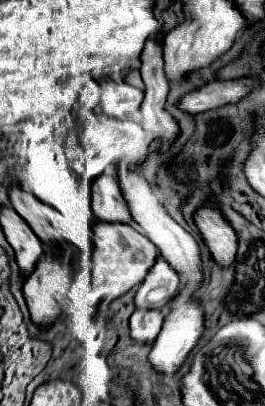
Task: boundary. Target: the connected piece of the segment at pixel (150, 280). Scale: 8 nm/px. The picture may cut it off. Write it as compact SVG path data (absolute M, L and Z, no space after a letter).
M160 255L156 259L156 265L148 271L144 283L140 285L134 297L134 305L138 309L162 309L174 297L178 285L178 273Z

